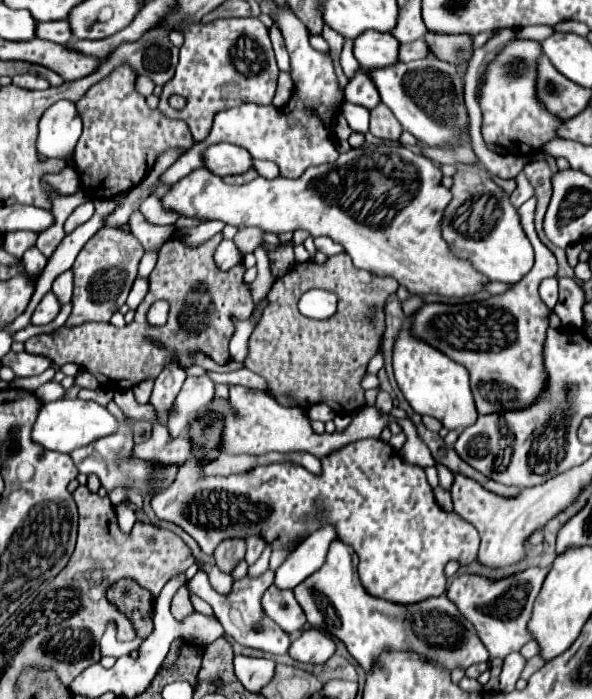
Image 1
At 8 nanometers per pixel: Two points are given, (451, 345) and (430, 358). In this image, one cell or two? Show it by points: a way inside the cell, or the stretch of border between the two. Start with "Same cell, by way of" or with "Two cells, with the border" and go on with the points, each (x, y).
Two cells, with the border (414, 336), (423, 341), (423, 344), (428, 344), (431, 348), (438, 349), (440, 353), (445, 353), (447, 358), (463, 365), (463, 368), (466, 369)

